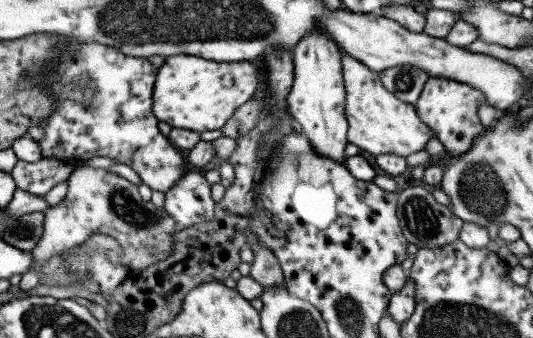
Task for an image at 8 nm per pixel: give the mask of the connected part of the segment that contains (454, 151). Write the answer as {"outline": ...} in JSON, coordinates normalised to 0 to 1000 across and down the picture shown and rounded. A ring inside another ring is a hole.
{"outline":[[[805,228],[779,317],[786,349],[816,391],[841,459],[859,464],[884,438],[887,411],[910,382],[899,355],[897,320],[912,293],[899,266],[841,234]]]}

